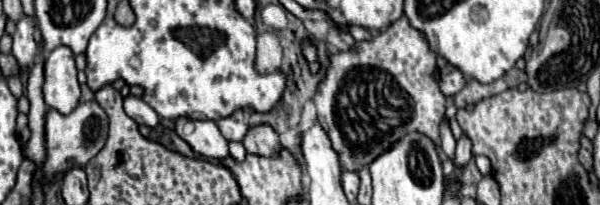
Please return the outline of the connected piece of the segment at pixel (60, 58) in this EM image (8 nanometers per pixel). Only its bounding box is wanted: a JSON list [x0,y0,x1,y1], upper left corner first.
[43,47,81,115]

